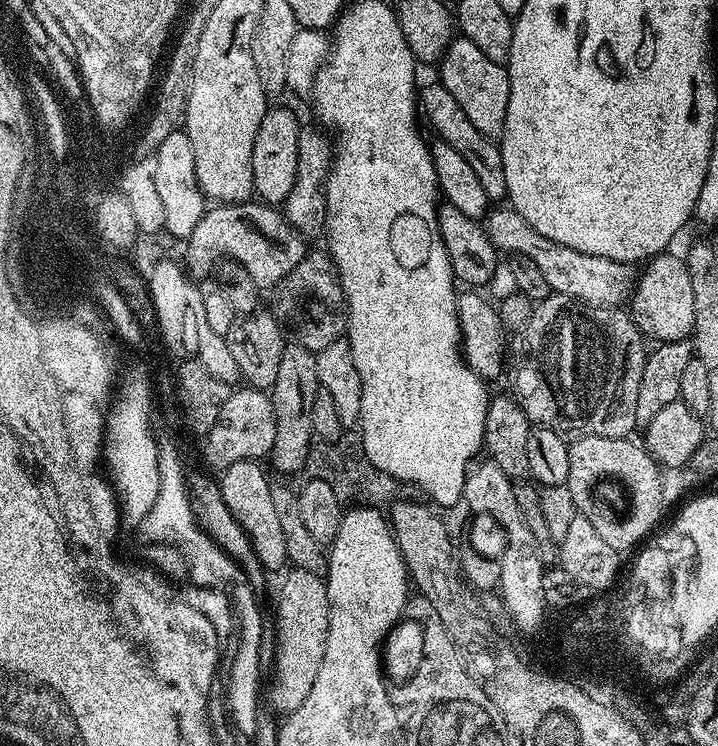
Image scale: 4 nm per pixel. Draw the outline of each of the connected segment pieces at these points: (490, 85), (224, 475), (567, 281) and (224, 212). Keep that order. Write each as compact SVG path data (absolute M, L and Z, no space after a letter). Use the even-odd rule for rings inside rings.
M457 35L448 43L444 56L438 65L438 82L454 94L458 106L470 118L471 124L482 134L493 138L499 138L506 126L506 106L510 102L510 82L508 81L508 69L498 62L490 62L474 42L466 37Z
M239 460L219 473L218 483L223 501L248 535L258 562L266 573L273 574L276 571L279 573L289 563L289 559L286 554L286 538L282 534L282 522L278 522L278 510L274 510L274 498L270 498L272 480L264 473L264 466L255 460Z
M496 206L488 212L486 231L490 242L501 253L530 258L530 262L542 270L542 278L546 278L549 289L557 296L569 296L586 304L606 304L610 308L619 308L632 295L638 279L637 269L633 265L610 258L598 258L594 254L582 254L582 250L570 250L570 246L562 246L538 234L538 230L534 230L534 226L530 226L526 218L519 216L511 206Z
M263 202L242 204L217 203L205 211L204 216L194 226L186 239L188 245L188 264L186 268L193 277L201 278L217 267L221 258L240 261L254 282L264 290L271 289L298 262L302 262L306 251L305 237L294 231L279 207Z

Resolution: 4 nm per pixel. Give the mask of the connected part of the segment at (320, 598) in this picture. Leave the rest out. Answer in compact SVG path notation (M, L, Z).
M305 568L285 571L280 601L276 604L276 673L272 676L271 707L280 714L298 710L318 678L328 633L328 586L323 575Z

